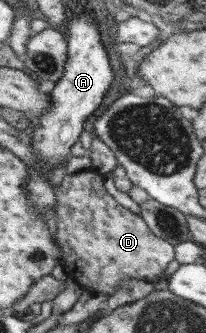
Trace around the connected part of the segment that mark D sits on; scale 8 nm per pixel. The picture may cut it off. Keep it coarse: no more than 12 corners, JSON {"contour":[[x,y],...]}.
{"contour":[[93,170],[55,187],[64,273],[92,294],[174,259]]}

